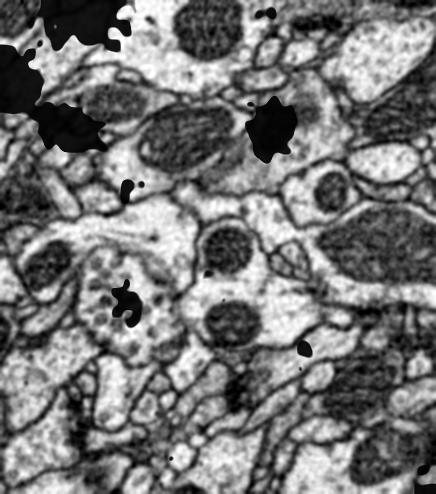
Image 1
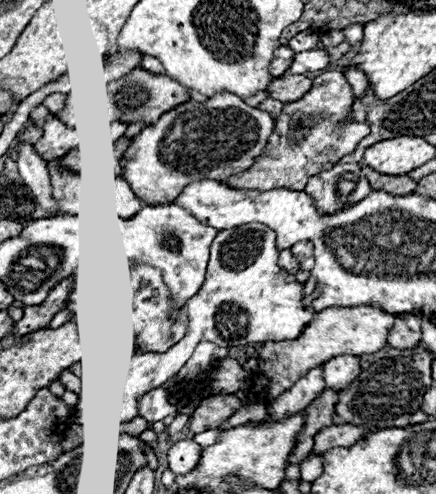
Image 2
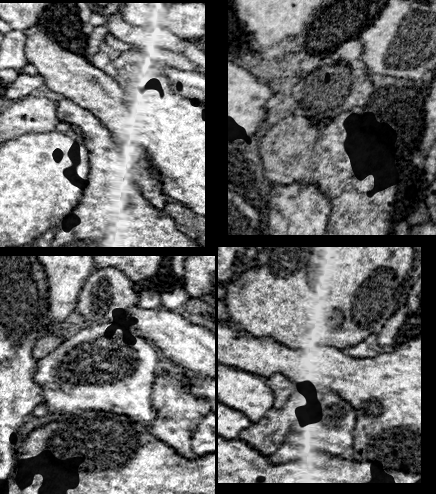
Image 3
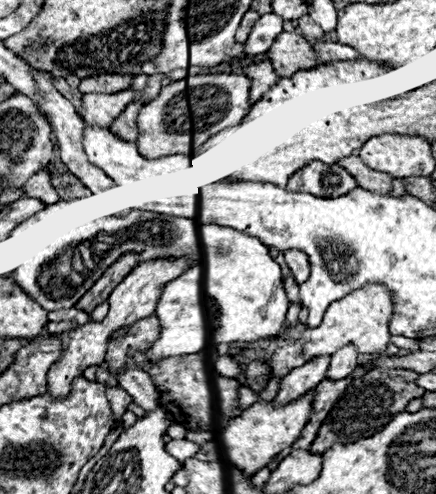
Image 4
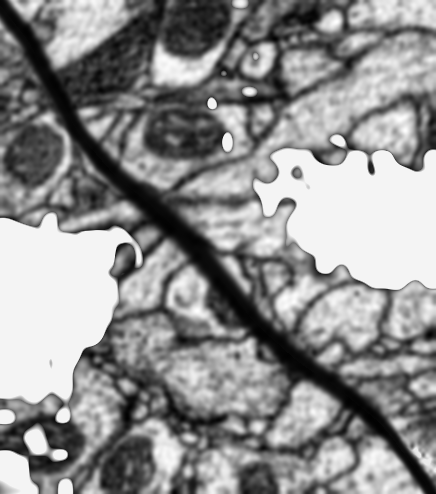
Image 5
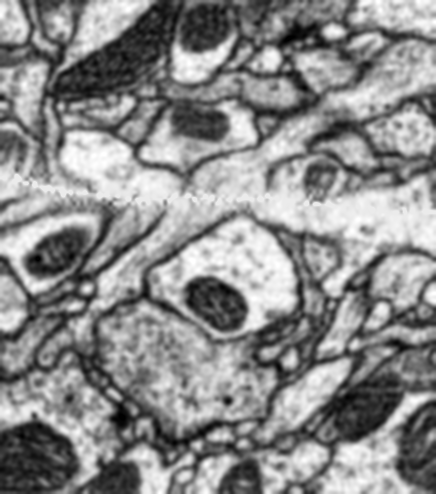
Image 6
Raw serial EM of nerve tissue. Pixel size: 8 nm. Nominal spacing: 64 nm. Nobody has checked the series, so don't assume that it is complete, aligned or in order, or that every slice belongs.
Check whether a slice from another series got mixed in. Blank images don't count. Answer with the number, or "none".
3

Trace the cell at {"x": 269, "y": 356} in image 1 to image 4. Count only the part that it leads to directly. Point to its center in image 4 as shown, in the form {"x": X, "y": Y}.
{"x": 363, "y": 321}

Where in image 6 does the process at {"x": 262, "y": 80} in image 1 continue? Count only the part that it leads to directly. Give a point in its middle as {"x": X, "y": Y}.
{"x": 320, "y": 70}

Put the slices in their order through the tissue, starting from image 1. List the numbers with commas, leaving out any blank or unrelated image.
1, 2, 4, 5, 6

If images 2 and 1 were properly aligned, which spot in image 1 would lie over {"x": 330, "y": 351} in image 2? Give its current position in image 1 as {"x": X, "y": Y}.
{"x": 319, "y": 351}

